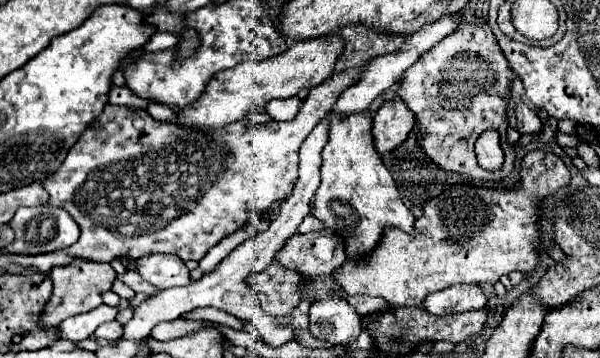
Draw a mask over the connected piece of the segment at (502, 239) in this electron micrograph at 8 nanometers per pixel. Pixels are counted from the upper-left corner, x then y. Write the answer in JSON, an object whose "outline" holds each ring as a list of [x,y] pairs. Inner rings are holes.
{"outline":[[[545,150],[529,152],[521,162],[521,186],[515,190],[487,190],[469,186],[445,188],[439,198],[427,202],[423,216],[415,220],[411,232],[387,226],[377,246],[359,260],[345,260],[333,274],[335,282],[347,296],[381,296],[391,306],[417,306],[423,308],[427,294],[451,288],[455,284],[495,284],[501,276],[519,270],[529,272],[539,260],[539,226],[537,226],[537,202],[545,196],[557,194],[569,184],[569,168],[565,162]]]}

